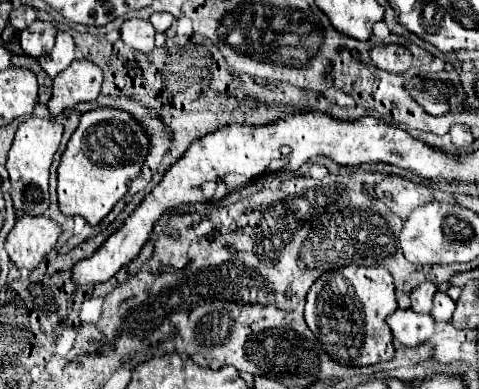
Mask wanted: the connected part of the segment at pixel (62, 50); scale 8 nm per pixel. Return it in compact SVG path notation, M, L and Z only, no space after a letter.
M59 32L57 34L57 42L53 46L53 50L45 56L39 58L43 70L55 78L63 68L67 68L71 62L75 60L75 42L71 38L71 34L67 32Z

